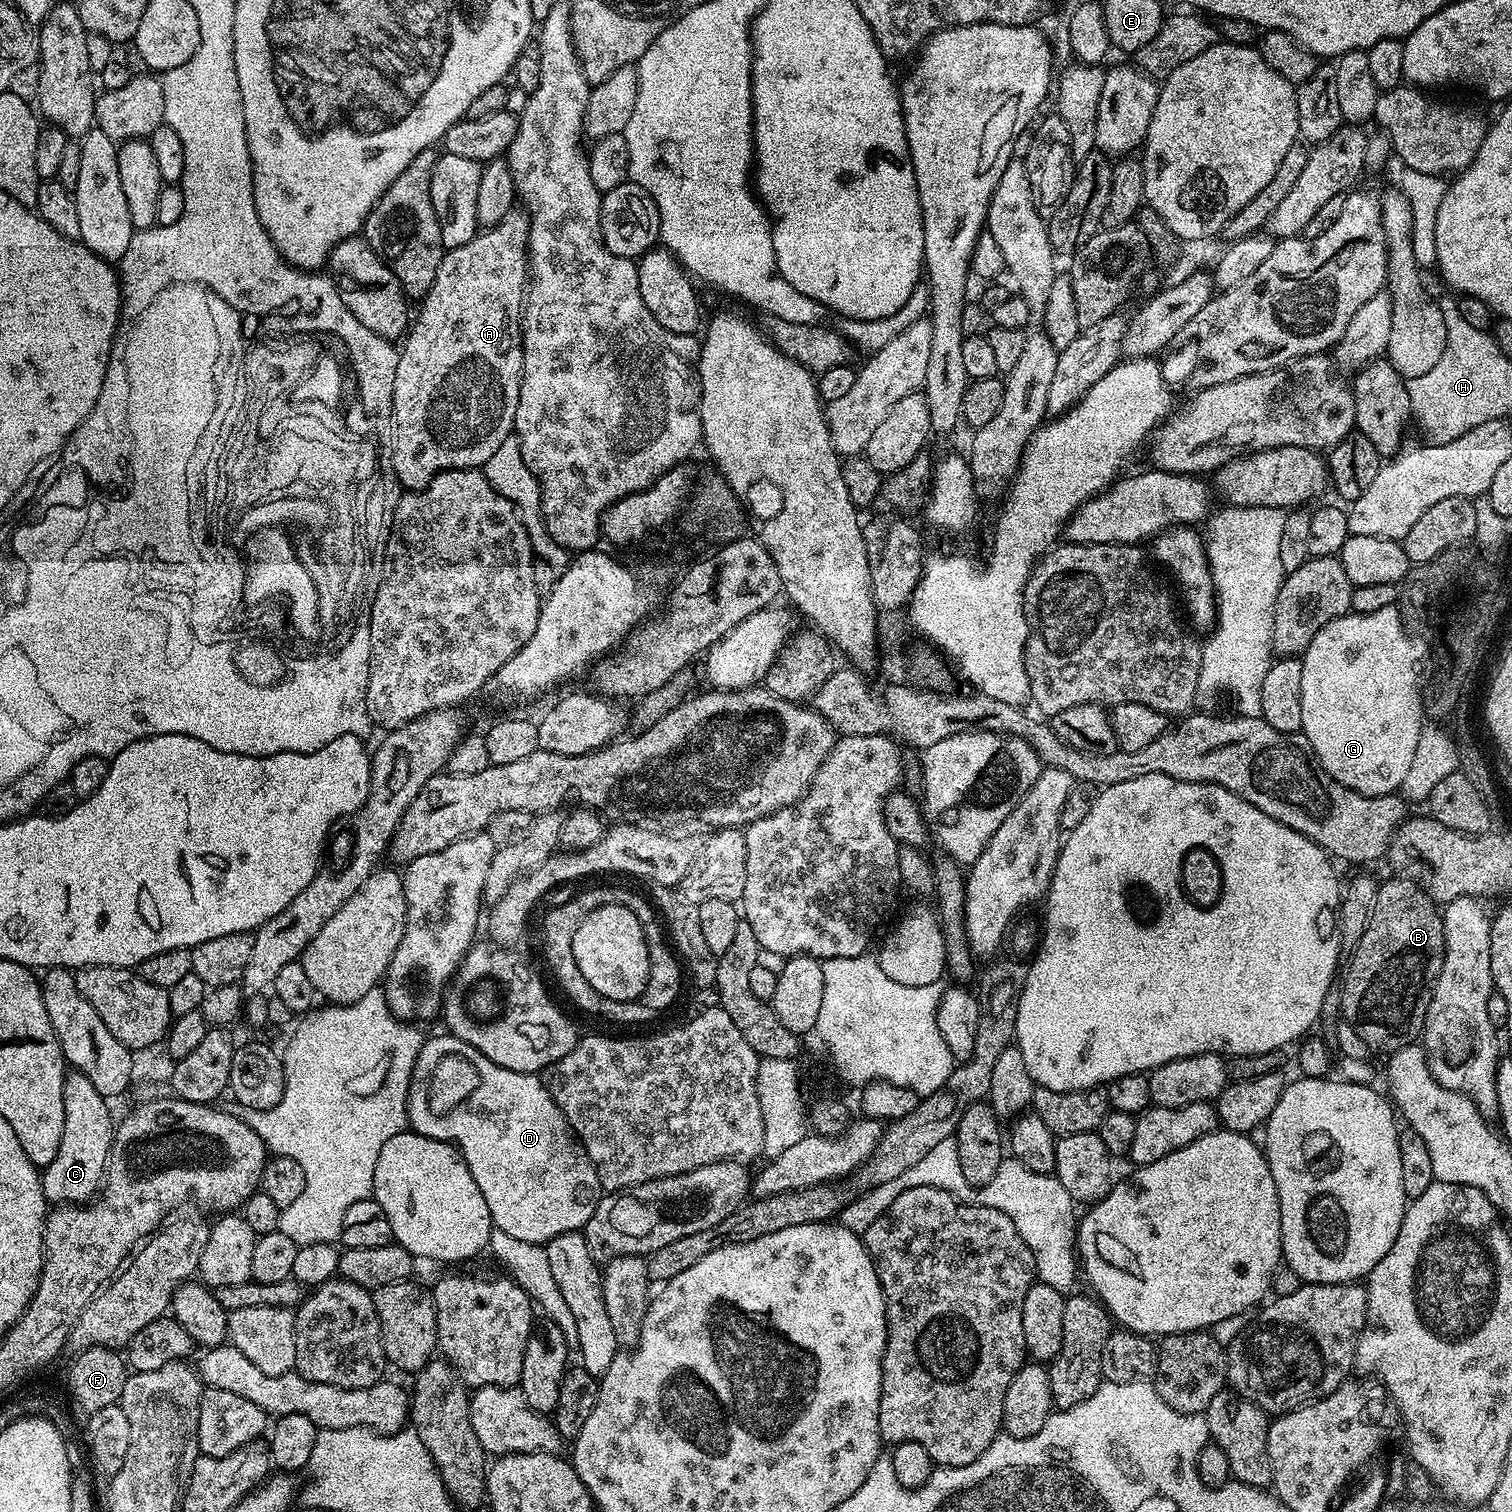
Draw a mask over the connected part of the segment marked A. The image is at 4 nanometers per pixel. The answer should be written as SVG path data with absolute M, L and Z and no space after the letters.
M514 210L506 214L506 218L500 224L492 228L477 231L475 238L466 242L466 246L458 246L445 251L442 262L438 266L438 274L434 274L434 286L422 297L424 304L420 313L415 313L410 324L410 331L399 349L398 370L394 370L394 390L392 391L392 418L394 435L392 442L392 473L404 490L419 490L426 488L431 480L439 472L449 472L459 468L483 469L494 450L506 442L506 438L513 435L516 426L516 411L518 410L518 398L520 397L520 383L522 382L522 358L524 351L520 345L518 335L518 321L522 316L522 305L526 299L526 289L530 284L528 271L528 217L523 211Z

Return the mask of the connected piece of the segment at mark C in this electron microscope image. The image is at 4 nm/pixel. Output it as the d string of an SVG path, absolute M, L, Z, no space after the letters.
M75 1070L69 1071L62 1086L64 1129L62 1142L54 1162L43 1169L44 1196L49 1205L83 1204L99 1193L104 1182L104 1171L112 1145L114 1119L108 1109L109 1101L94 1090L90 1078Z

